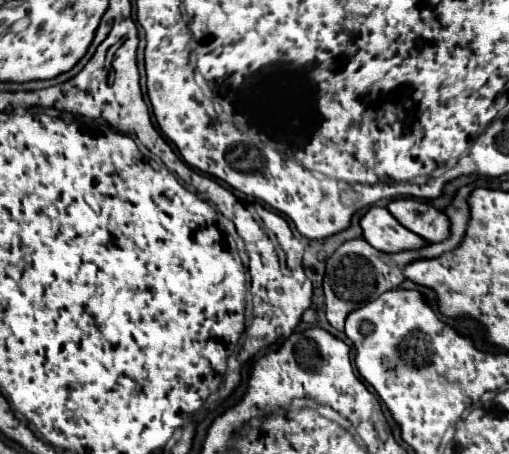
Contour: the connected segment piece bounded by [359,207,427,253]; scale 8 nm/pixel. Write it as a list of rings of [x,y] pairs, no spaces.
[[[371,207],[359,221],[363,239],[379,251],[397,253],[401,249],[415,249],[417,245],[427,245],[421,237],[401,227],[385,207]]]

